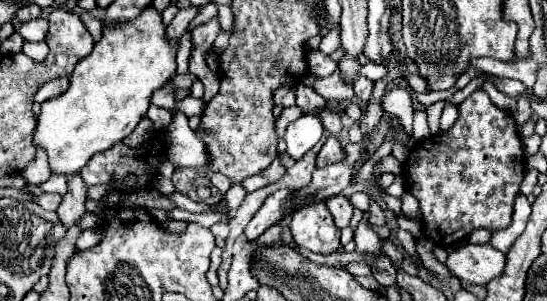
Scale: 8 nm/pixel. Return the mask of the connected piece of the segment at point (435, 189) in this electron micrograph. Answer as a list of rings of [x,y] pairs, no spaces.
[[[483,89],[471,93],[461,105],[461,115],[457,123],[439,135],[431,135],[423,141],[417,141],[407,161],[403,163],[403,177],[407,191],[419,201],[423,219],[423,233],[439,247],[449,249],[457,241],[467,239],[475,229],[499,231],[509,227],[513,215],[513,201],[519,195],[519,187],[525,175],[525,151],[517,131],[517,123],[509,111],[495,107],[489,95]]]

